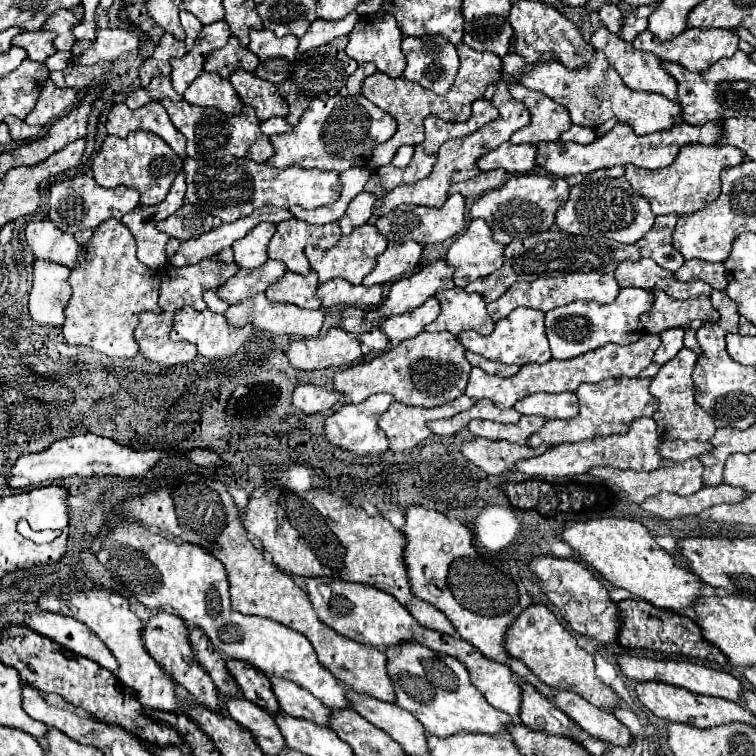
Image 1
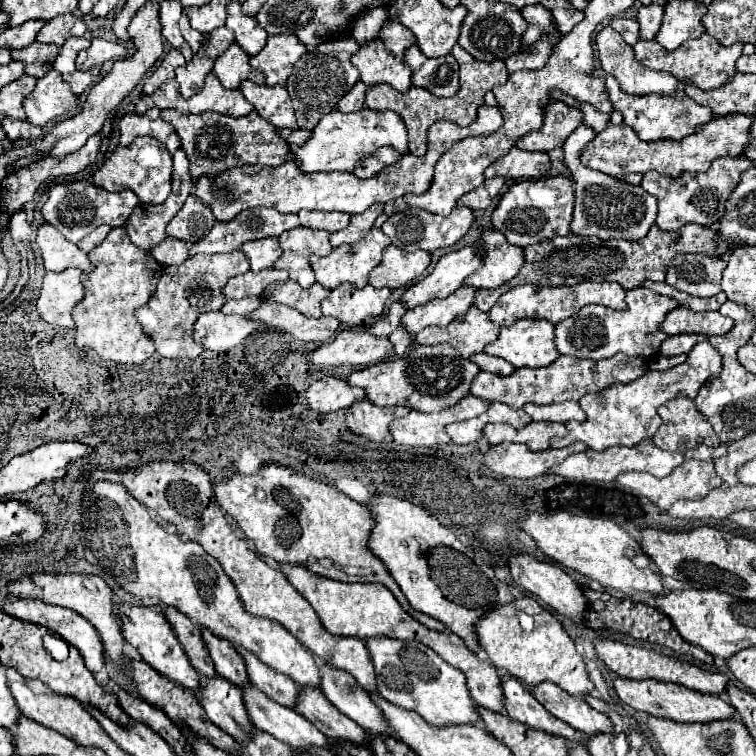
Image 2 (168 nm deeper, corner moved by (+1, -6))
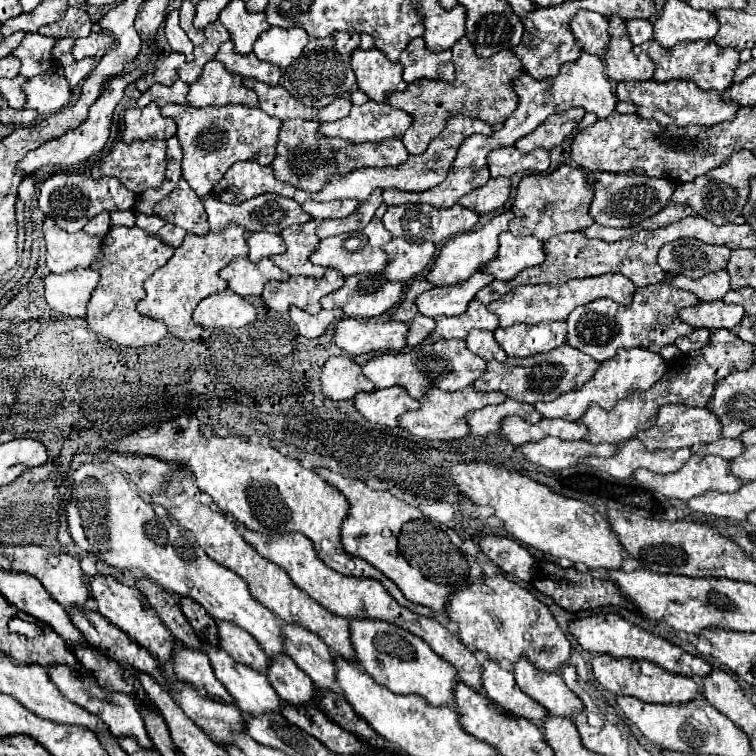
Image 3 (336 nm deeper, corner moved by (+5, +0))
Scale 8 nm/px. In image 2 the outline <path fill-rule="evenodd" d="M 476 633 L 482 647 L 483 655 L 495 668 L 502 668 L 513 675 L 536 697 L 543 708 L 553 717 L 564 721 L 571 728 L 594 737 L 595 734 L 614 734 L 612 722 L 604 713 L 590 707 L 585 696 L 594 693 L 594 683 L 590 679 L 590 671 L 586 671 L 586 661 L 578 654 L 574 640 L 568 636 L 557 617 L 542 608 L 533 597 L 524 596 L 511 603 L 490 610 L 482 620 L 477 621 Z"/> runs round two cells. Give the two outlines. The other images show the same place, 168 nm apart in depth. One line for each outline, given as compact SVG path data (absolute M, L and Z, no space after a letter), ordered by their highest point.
M524 596L490 610L477 621L476 633L483 655L495 668L502 668L532 690L542 682L555 683L574 697L594 693L586 661L578 654L574 640L568 636L557 617L542 608L533 597Z
M542 682L531 690L543 708L553 717L564 721L571 728L594 737L595 734L614 734L612 722L604 713L590 707L582 697L574 697L555 683Z

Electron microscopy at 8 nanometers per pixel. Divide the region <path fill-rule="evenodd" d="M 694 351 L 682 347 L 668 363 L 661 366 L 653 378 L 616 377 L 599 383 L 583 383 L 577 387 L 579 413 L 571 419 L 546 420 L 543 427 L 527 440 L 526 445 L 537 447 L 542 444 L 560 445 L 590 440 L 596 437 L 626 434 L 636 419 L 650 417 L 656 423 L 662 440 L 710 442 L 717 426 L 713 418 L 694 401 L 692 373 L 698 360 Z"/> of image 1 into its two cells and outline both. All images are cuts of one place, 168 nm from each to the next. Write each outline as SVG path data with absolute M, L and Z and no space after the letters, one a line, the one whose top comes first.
M682 347L668 363L661 366L659 373L652 378L650 393L656 397L658 409L652 419L656 423L658 435L662 440L710 442L715 436L717 426L713 418L694 401L694 382L692 373L698 360L694 351Z
M616 377L599 383L583 383L577 387L579 413L571 419L546 420L543 427L527 440L526 445L537 447L542 444L560 445L590 440L596 437L626 434L636 419L652 418L658 409L656 397L650 393L652 378Z

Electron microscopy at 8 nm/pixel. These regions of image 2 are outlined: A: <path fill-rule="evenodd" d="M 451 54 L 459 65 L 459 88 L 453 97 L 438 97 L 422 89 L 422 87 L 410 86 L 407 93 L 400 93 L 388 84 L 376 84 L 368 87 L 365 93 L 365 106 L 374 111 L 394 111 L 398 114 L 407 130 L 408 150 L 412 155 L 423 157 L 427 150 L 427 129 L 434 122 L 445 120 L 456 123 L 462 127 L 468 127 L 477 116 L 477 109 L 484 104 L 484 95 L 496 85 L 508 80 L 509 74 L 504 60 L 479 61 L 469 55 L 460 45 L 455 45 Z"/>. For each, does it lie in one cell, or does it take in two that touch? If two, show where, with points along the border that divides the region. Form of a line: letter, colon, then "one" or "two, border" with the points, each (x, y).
A: one

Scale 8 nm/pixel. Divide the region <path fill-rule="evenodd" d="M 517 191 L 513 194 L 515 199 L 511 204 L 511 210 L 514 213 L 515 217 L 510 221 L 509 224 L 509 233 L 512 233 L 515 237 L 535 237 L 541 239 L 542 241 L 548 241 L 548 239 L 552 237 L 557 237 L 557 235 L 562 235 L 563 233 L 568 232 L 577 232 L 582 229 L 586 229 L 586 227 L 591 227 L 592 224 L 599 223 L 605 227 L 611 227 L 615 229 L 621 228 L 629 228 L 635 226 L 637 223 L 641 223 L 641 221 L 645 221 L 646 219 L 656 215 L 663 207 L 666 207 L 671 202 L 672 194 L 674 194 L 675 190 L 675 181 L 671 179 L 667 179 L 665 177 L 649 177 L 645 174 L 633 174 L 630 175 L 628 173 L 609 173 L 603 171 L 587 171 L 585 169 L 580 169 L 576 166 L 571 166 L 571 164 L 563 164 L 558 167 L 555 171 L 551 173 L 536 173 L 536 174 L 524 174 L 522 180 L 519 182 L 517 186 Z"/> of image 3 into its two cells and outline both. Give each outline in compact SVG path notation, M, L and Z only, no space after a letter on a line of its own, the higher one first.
M563 164L551 173L524 174L517 186L517 191L513 194L515 199L511 204L511 210L515 217L510 221L509 233L515 237L535 237L542 241L548 241L552 237L568 232L577 232L594 224L594 219L590 216L590 207L594 199L594 186L591 175L587 170L580 169L571 164Z
M587 171L587 173L591 175L595 192L589 209L590 216L595 223L615 229L633 227L656 215L671 202L675 190L675 181L665 177L603 171Z

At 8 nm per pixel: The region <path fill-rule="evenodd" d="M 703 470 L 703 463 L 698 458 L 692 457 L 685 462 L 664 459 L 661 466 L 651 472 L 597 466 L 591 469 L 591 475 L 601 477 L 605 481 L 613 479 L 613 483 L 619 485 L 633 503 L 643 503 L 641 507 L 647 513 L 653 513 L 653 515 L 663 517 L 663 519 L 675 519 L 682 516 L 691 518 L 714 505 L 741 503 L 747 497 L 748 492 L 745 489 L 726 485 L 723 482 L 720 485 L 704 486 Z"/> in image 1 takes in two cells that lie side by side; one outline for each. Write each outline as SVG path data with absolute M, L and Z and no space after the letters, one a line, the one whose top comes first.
M696 458L687 459L685 462L672 461L672 459L664 459L655 471L651 472L638 472L631 470L621 470L608 466L597 466L591 469L591 475L595 477L601 477L605 481L613 479L615 485L619 485L627 497L633 501L633 503L643 503L645 499L651 498L662 492L678 493L678 495L688 496L692 493L700 491L704 486L703 482L703 463Z
M726 485L703 486L700 491L688 496L662 492L643 501L643 509L663 519L691 518L714 505L741 503L748 492L741 487Z

